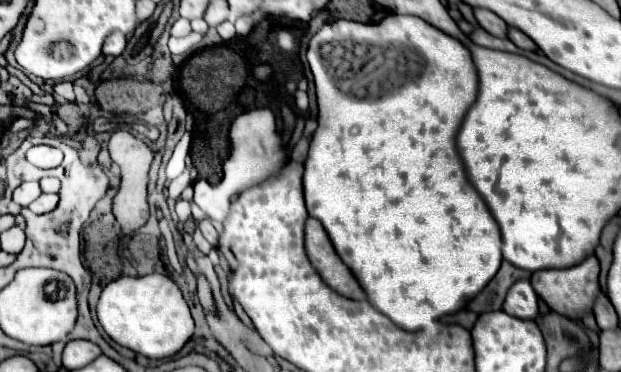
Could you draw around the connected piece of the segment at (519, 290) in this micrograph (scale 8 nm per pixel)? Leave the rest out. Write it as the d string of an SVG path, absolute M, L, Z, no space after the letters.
M517 281L507 291L503 311L519 319L535 319L539 313L539 297L529 281Z

